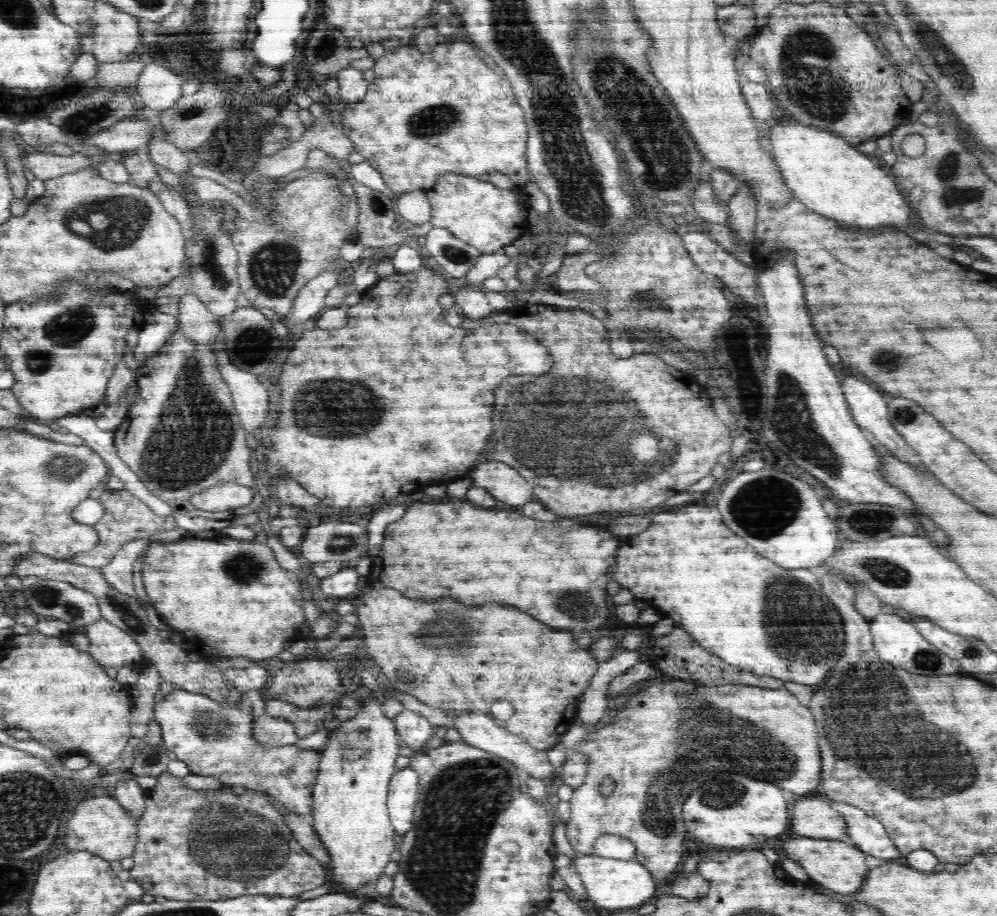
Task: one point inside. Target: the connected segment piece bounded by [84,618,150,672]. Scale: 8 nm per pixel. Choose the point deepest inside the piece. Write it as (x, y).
(111, 647)

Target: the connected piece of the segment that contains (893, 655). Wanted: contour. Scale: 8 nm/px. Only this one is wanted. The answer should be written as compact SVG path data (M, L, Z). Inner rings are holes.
M880 614L876 620L870 621L870 630L873 636L873 646L880 658L886 662L902 668L912 674L926 674L926 676L938 676L938 674L956 674L962 672L962 665L957 660L942 654L941 650L932 646L928 640L917 630L917 627L908 618L898 618L894 614Z

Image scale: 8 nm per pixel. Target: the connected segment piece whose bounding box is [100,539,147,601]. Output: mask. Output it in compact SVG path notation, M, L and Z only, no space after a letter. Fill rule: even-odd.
M141 539L126 543L118 552L110 564L106 564L100 568L104 579L126 596L130 596L137 601L140 595L137 589L136 579L136 564L138 555L142 554L143 549L146 547L147 540Z

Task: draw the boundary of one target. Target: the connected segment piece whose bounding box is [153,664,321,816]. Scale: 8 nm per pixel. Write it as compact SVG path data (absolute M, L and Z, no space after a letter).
M265 664L227 669L230 681L241 691L237 704L218 704L206 695L174 689L159 703L155 702L154 720L163 733L163 745L174 753L176 759L186 763L190 775L211 776L223 782L225 788L242 786L249 790L268 791L288 811L310 815L314 807L313 790L319 773L321 754L288 745L265 748L254 738L254 712L248 692L261 692L270 678Z

